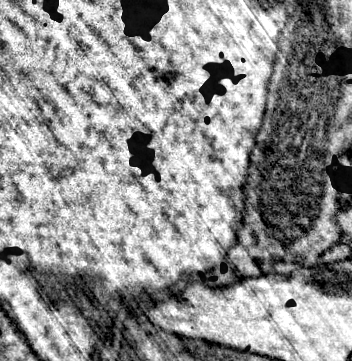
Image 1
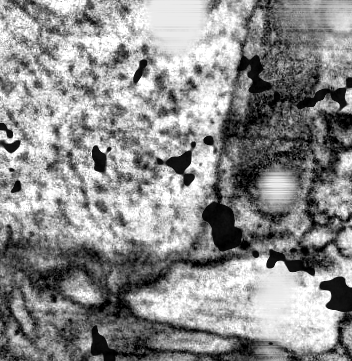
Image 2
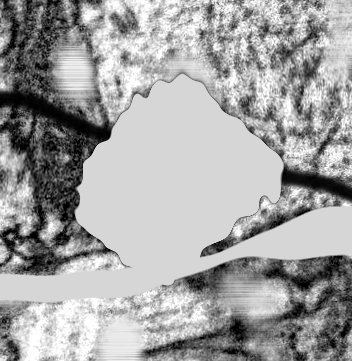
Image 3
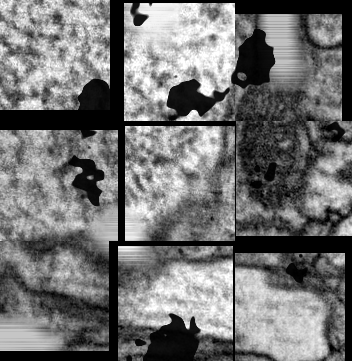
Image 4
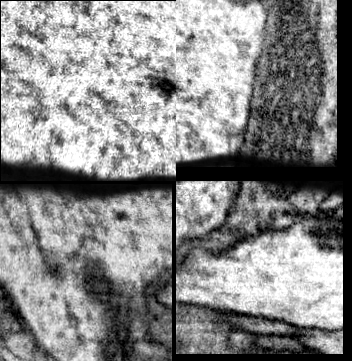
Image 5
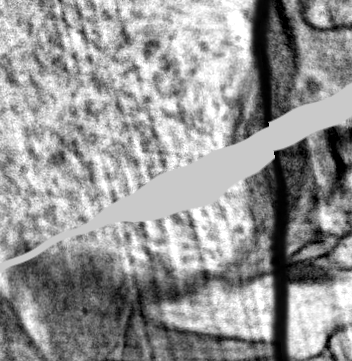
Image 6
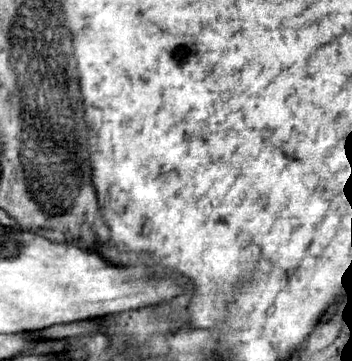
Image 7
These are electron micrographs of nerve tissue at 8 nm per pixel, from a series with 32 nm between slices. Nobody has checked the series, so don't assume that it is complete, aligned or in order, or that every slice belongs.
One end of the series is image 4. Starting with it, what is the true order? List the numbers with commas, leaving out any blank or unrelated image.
4, 3, 2, 6, 1, 5, 7

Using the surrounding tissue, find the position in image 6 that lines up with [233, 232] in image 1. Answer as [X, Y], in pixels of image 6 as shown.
[254, 238]

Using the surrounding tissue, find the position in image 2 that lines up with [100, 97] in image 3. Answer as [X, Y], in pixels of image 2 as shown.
[233, 70]

